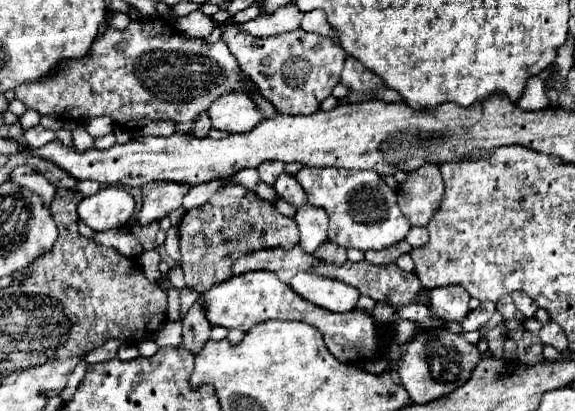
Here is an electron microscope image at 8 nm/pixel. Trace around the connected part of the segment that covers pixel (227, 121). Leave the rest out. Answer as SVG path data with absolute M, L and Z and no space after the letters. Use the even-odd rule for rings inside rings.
M234 90L216 98L206 114L212 122L212 128L228 132L250 132L256 124L262 122L262 114L258 112L250 96L244 92L236 94Z

